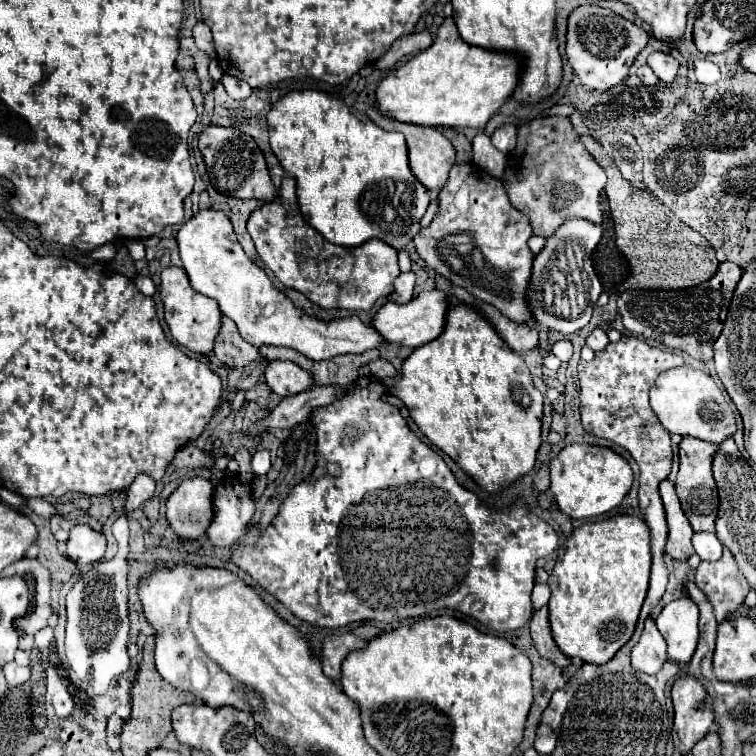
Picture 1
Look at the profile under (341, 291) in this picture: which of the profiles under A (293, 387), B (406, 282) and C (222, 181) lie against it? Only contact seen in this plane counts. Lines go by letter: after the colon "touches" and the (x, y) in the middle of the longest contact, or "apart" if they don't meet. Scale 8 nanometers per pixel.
A: apart
B: touches (393, 284)
C: touches (273, 199)

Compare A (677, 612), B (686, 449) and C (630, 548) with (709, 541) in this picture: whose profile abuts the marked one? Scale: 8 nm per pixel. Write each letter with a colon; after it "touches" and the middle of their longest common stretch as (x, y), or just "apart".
A: apart
B: touches (705, 531)
C: apart

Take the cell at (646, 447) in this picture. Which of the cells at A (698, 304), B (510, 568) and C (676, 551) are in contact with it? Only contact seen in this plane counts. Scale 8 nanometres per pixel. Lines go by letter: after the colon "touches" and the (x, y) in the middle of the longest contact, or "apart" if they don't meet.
A: touches (655, 343)
B: apart
C: touches (664, 513)

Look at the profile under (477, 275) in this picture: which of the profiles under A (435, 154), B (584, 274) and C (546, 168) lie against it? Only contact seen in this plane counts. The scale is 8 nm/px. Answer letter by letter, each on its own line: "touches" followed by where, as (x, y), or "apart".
A: touches (447, 178)
B: touches (528, 290)
C: touches (514, 206)

